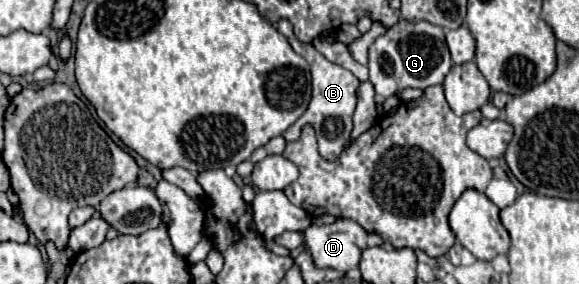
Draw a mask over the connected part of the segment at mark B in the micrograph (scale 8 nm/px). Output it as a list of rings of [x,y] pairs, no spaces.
[[[280,20],[278,22],[278,32],[288,38],[288,42],[292,44],[292,48],[300,56],[306,58],[306,62],[310,64],[310,70],[312,70],[312,98],[310,98],[310,104],[308,104],[306,112],[282,136],[288,142],[298,140],[302,126],[304,124],[312,124],[314,130],[316,130],[320,156],[324,160],[336,160],[342,154],[342,150],[344,150],[344,146],[346,146],[346,142],[348,142],[348,138],[352,134],[352,112],[356,108],[356,90],[358,90],[358,84],[360,82],[358,82],[358,78],[350,70],[346,70],[346,68],[342,68],[338,64],[328,62],[312,44],[302,44],[294,36],[292,24],[288,20]]]

